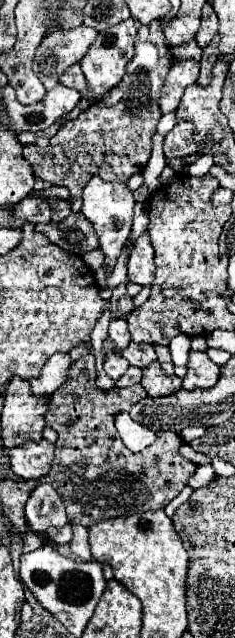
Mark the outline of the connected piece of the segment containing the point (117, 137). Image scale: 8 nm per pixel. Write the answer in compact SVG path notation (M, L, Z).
M135 24L135 58L127 64L127 74L123 80L95 106L81 112L75 120L67 122L49 142L41 148L37 144L25 146L23 156L33 166L33 174L41 180L49 180L55 186L69 188L73 196L72 212L81 210L81 190L87 180L101 176L103 180L123 180L127 182L133 174L141 172L151 156L151 136L161 118L159 96L167 72L173 64L169 46L165 44L163 28L155 24Z

